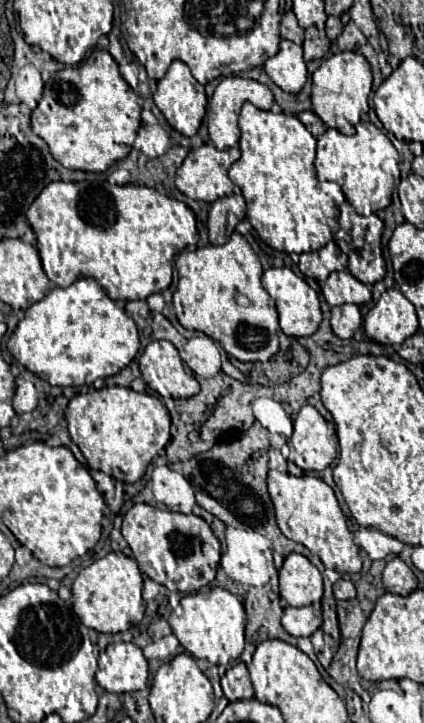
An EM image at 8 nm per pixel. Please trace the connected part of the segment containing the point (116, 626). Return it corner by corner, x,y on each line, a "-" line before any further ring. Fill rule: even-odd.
107,554
83,568
73,582
73,610
79,620
97,632
125,632
139,624
145,614
145,602
141,598
143,574
133,558
123,554

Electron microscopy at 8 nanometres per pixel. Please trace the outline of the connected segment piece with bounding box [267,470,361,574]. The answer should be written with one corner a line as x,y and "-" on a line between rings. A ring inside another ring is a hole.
269,470
267,474
269,496
275,506
279,530
293,542
303,544
311,554
319,556
325,568
341,574
355,574
361,570
359,546
353,542
347,528
347,518
339,508
333,490
315,476
291,476
287,472

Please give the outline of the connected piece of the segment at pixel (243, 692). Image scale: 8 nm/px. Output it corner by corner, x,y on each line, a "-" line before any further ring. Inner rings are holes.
237,662
233,668
229,668
223,674
221,688
229,702
243,700
243,698
253,698
253,694
255,694
251,678
249,678
249,670
243,662

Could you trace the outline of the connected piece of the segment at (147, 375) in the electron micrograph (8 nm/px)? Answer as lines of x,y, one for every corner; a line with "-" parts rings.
167,340
151,342
139,358
139,368
147,386
163,398
189,398
199,392
199,382
185,370
177,348

